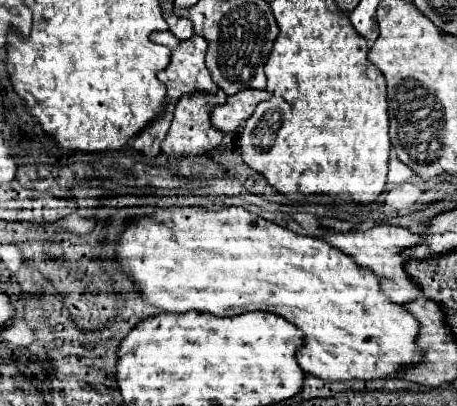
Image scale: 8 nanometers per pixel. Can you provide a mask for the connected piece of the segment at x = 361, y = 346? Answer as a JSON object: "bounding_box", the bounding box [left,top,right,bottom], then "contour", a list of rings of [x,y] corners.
{"bounding_box":[119,207,423,381],"contour":[[[173,207],[173,209],[159,209],[159,217],[141,217],[129,223],[129,227],[123,231],[119,245],[119,263],[123,271],[141,287],[141,297],[149,303],[159,307],[161,311],[167,313],[187,313],[187,311],[207,311],[217,317],[233,317],[241,315],[247,311],[269,311],[275,315],[281,315],[283,319],[291,321],[305,333],[305,343],[303,349],[299,349],[299,365],[305,373],[315,375],[325,381],[349,381],[349,379],[359,379],[359,381],[371,381],[371,379],[395,379],[399,373],[411,365],[419,365],[423,361],[423,349],[415,345],[419,337],[419,321],[403,307],[393,303],[387,295],[381,293],[381,279],[375,275],[371,269],[355,265],[351,257],[347,257],[343,251],[335,249],[329,245],[325,239],[315,239],[307,235],[297,235],[289,231],[287,227],[281,227],[277,223],[265,221],[253,213],[249,213],[243,207],[225,207],[219,211],[205,211],[203,207]]]}

